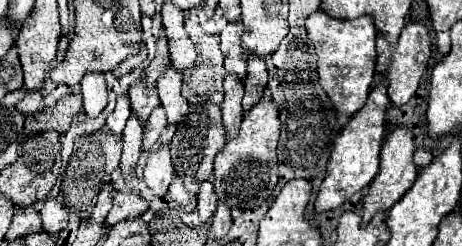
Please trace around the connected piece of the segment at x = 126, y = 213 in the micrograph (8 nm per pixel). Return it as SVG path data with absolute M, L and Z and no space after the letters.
M116 194L112 200L112 210L106 218L106 228L116 226L122 220L132 220L142 216L148 210L148 202L136 194Z

